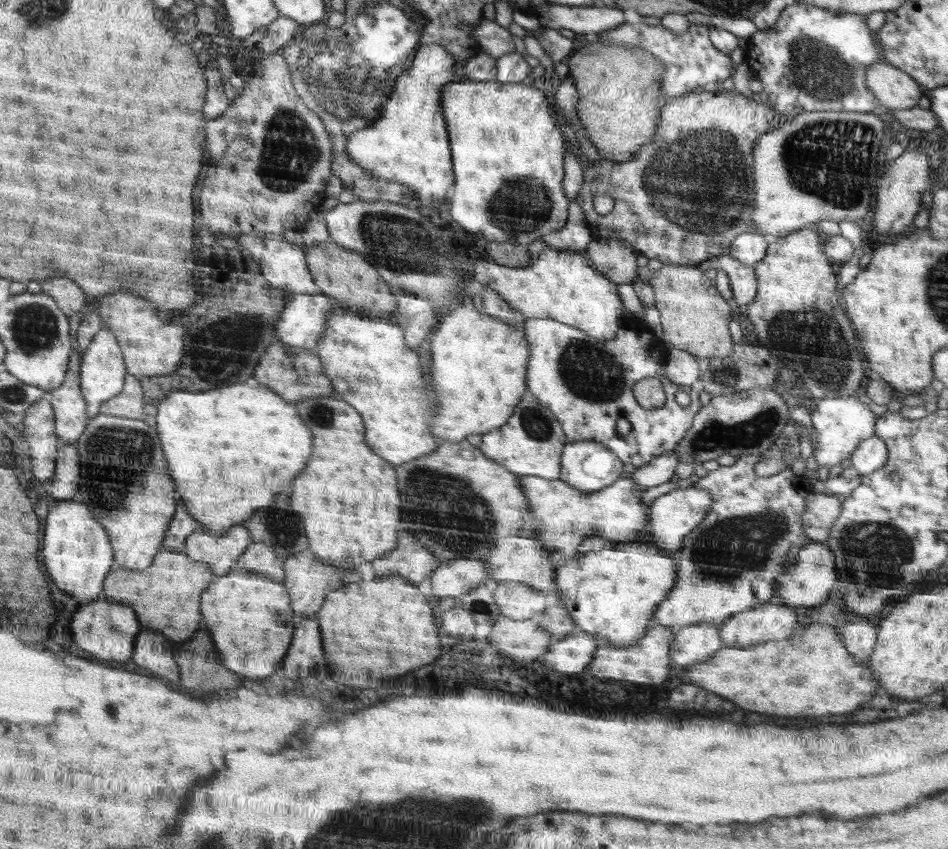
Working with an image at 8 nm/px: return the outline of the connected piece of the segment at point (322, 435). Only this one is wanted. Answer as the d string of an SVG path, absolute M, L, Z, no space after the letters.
M312 398L298 402L302 406L302 418L314 426L314 462L306 466L302 474L298 474L298 482L294 482L292 492L292 508L308 516L304 518L306 524L306 536L310 550L324 562L332 566L352 568L362 562L376 560L384 557L386 552L394 550L398 544L398 532L396 526L400 522L400 496L396 488L397 474L395 465L378 455L365 441L365 423L359 412L356 412L350 404L336 398Z

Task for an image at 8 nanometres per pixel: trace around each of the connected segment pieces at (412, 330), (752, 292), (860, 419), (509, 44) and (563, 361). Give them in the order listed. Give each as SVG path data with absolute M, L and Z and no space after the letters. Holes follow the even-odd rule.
M394 290L394 294L398 294L397 302L402 306L402 310L394 311L398 314L393 313L391 320L403 327L406 342L410 342L410 348L416 349L416 346L420 346L432 332L436 316L424 298L418 298L404 290Z
M728 254L715 257L710 261L701 262L702 270L720 268L730 279L733 301L740 306L740 310L754 302L757 295L757 276L754 266L748 266L732 259Z
M842 396L814 402L810 409L810 418L816 429L816 442L818 442L814 460L818 466L831 469L836 464L848 460L862 441L875 435L875 422L878 416L874 415L868 404L860 401L858 396Z
M485 17L478 24L476 28L473 28L470 40L478 41L482 51L498 59L516 50L509 29L505 29Z
M529 318L524 323L523 335L529 350L528 392L553 411L570 442L584 440L600 442L614 451L625 464L639 467L676 449L685 434L692 428L694 417L700 412L702 406L698 398L699 388L676 384L666 378L663 366L669 345L649 330L642 334L623 328L617 330L616 337L605 341L594 338L593 335L589 335L578 327L570 326L569 323L550 318ZM648 377L660 380L666 392L665 403L660 408L650 410L642 408L634 397L633 386L639 380ZM680 391L690 395L691 402L686 407L682 407L674 399L676 393ZM620 418L626 418L630 422L631 431L626 437L620 437L616 432L616 422Z

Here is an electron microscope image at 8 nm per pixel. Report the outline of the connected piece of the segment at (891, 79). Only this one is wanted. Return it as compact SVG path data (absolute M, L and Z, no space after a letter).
M875 62L868 66L865 70L865 83L868 90L877 98L882 110L910 110L918 103L923 96L924 89L903 70L897 69L895 66L886 62Z

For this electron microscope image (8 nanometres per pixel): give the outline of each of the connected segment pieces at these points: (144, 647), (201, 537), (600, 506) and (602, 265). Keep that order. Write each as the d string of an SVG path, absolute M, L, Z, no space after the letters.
M142 629L138 634L138 648L134 650L132 661L140 668L149 670L150 674L171 683L178 680L178 667L172 658L172 644L156 630Z
M241 524L234 525L222 535L213 534L201 526L186 539L183 552L212 566L216 577L220 577L236 567L241 554L253 543L250 530Z
M538 476L520 478L520 485L533 503L532 518L534 530L529 536L542 538L550 548L568 548L578 546L589 536L600 536L611 543L628 543L637 541L636 532L647 529L650 522L650 506L641 502L641 494L646 488L633 484L631 478L618 478L612 485L594 492L578 490L562 480L548 480Z
M621 238L593 239L587 245L586 254L598 271L618 284L632 284L638 274L636 252Z

